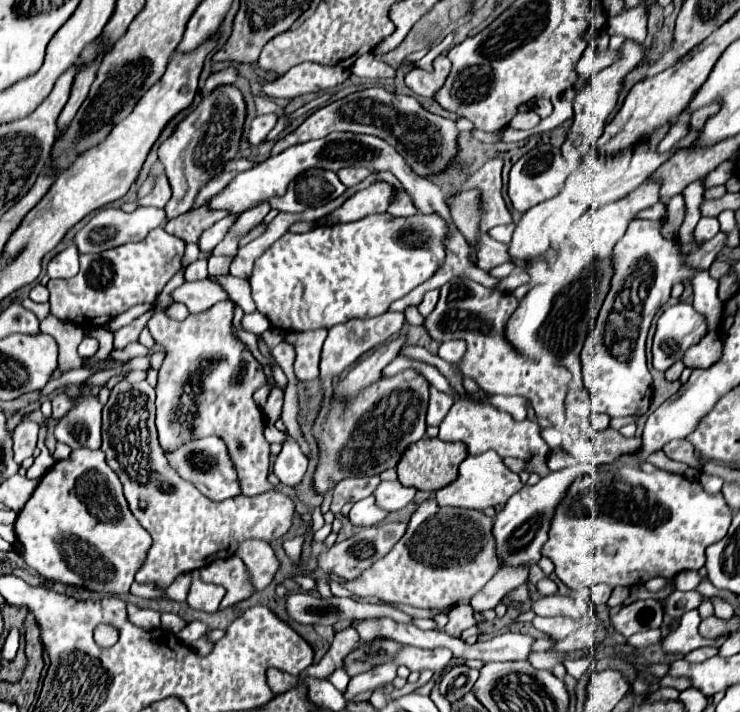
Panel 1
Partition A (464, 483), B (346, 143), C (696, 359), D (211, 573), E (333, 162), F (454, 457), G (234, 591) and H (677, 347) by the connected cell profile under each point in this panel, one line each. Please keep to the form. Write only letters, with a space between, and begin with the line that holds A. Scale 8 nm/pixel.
A
B E
C
D G
F
H

